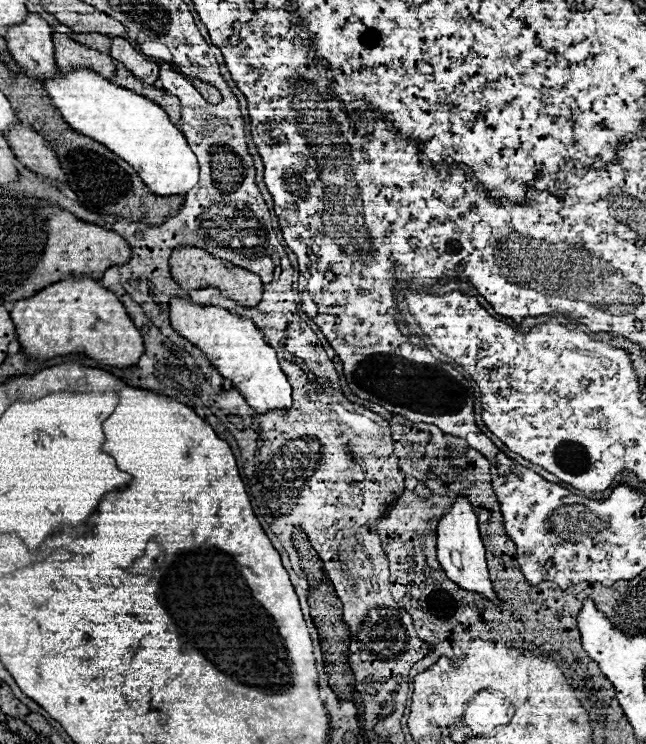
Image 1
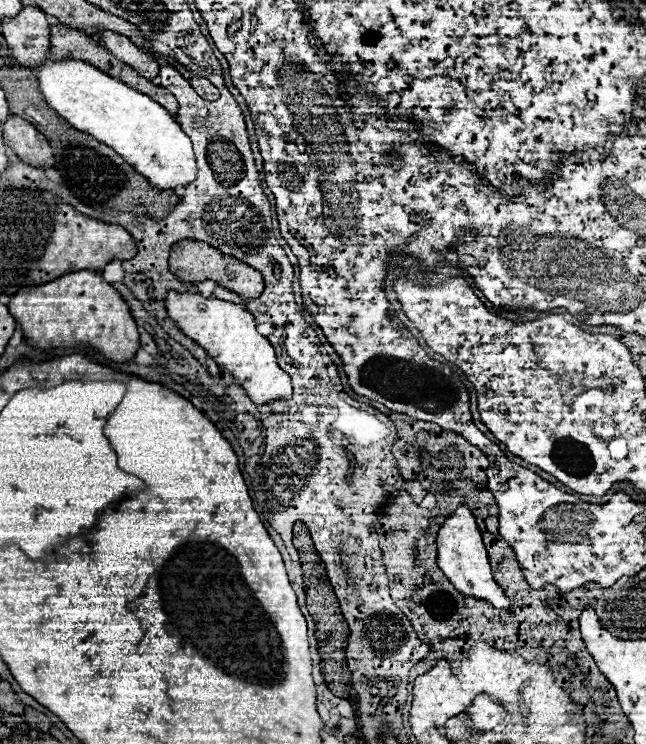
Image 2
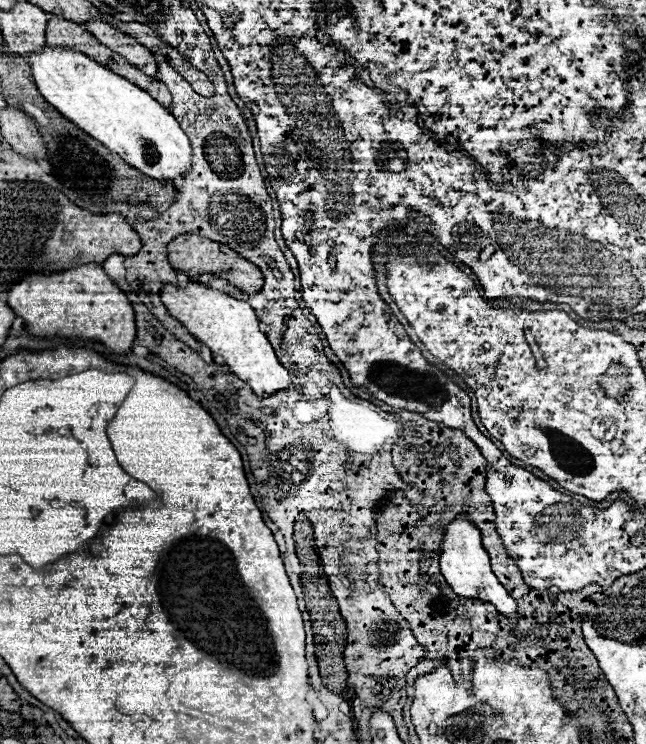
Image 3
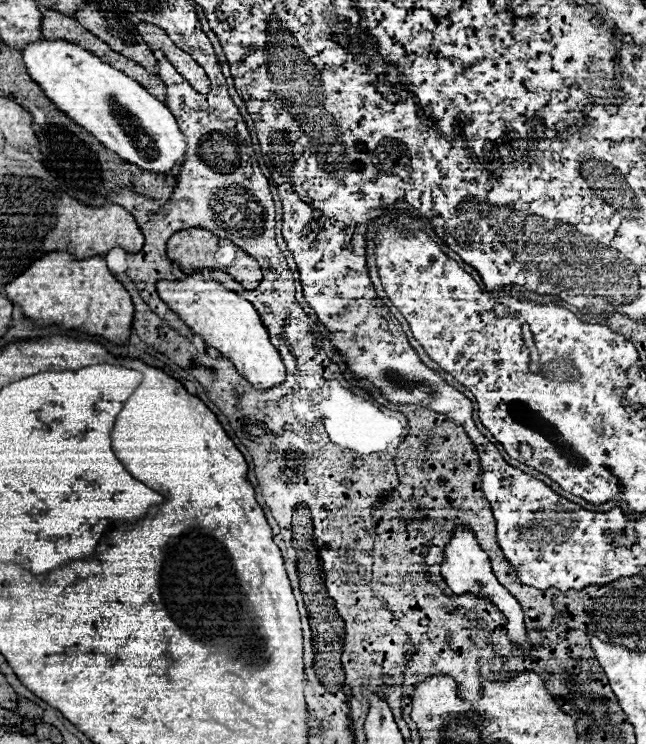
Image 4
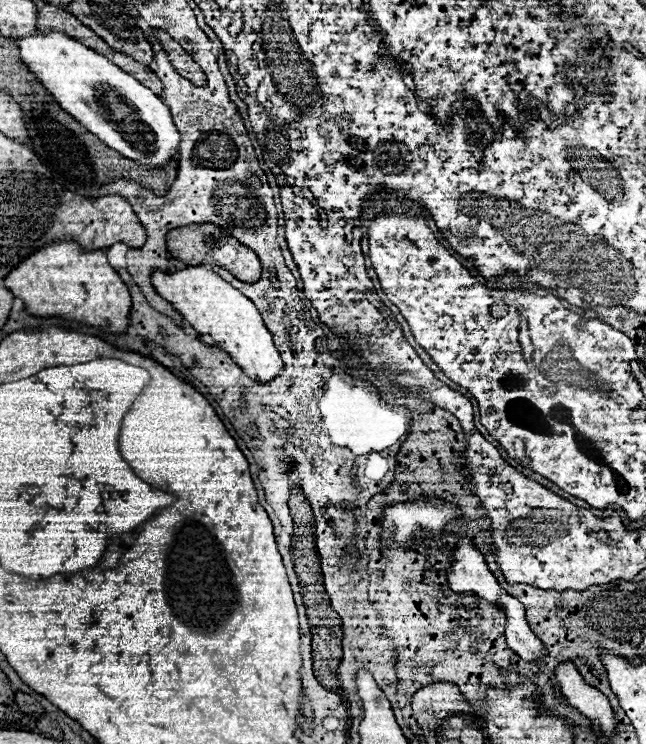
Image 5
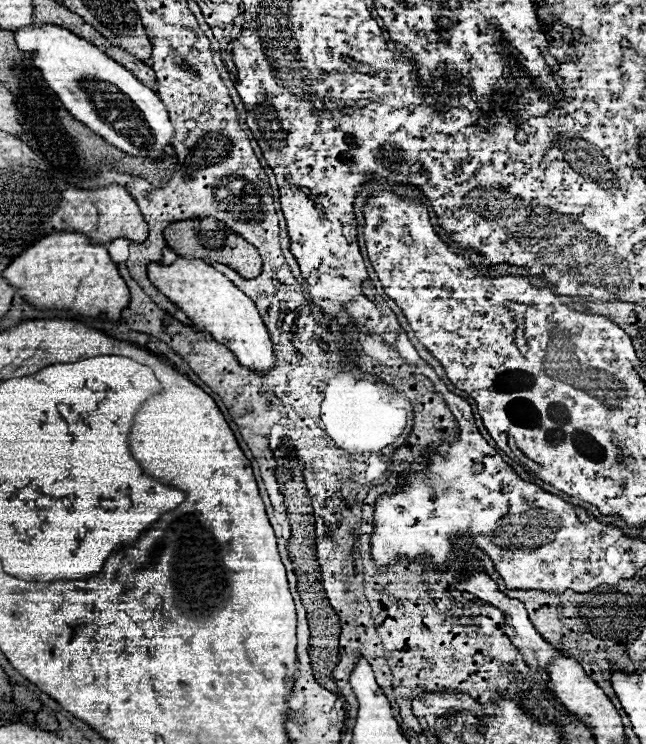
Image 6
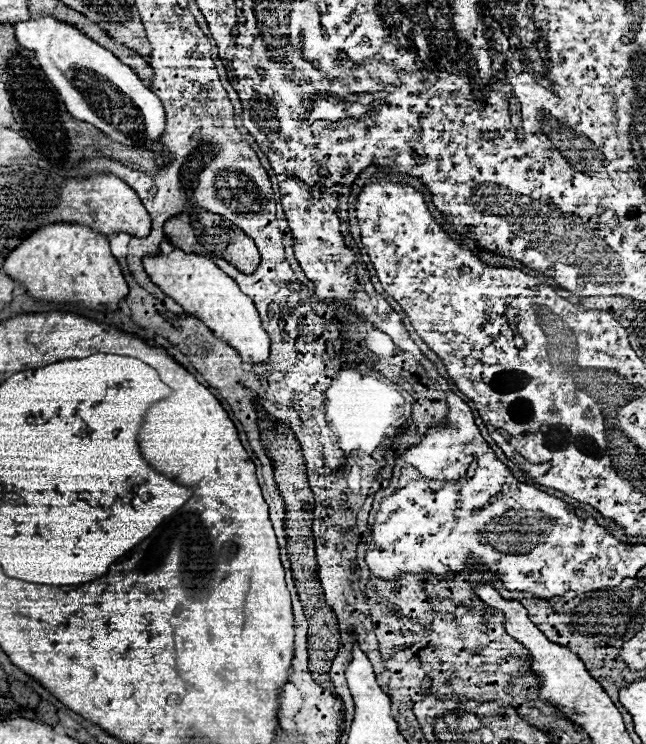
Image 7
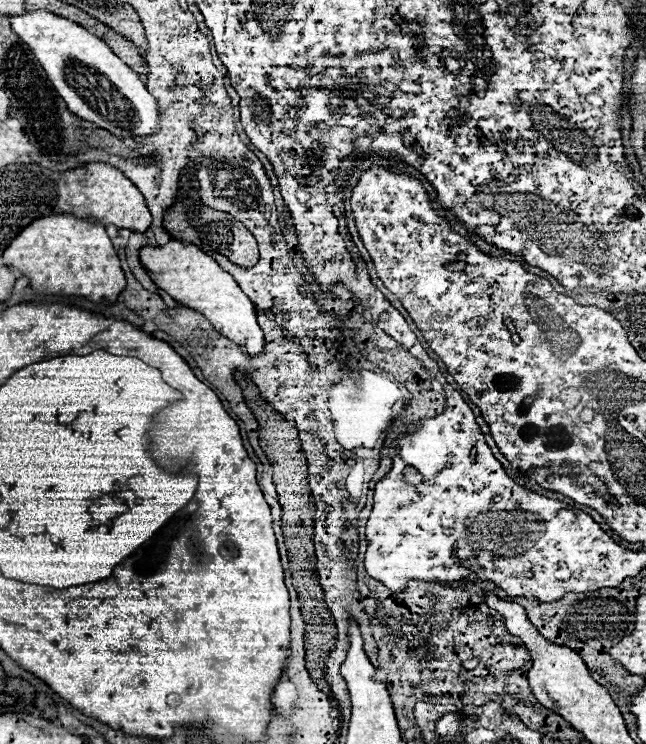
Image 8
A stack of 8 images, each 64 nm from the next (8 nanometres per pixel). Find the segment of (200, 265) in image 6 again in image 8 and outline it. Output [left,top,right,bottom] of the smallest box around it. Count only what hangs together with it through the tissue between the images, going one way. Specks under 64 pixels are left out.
[140,240,264,356]

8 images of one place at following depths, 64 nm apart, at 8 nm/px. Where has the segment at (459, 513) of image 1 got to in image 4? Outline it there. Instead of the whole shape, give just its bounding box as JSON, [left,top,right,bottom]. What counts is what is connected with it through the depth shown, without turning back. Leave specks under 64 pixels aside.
[442,528,532,650]

